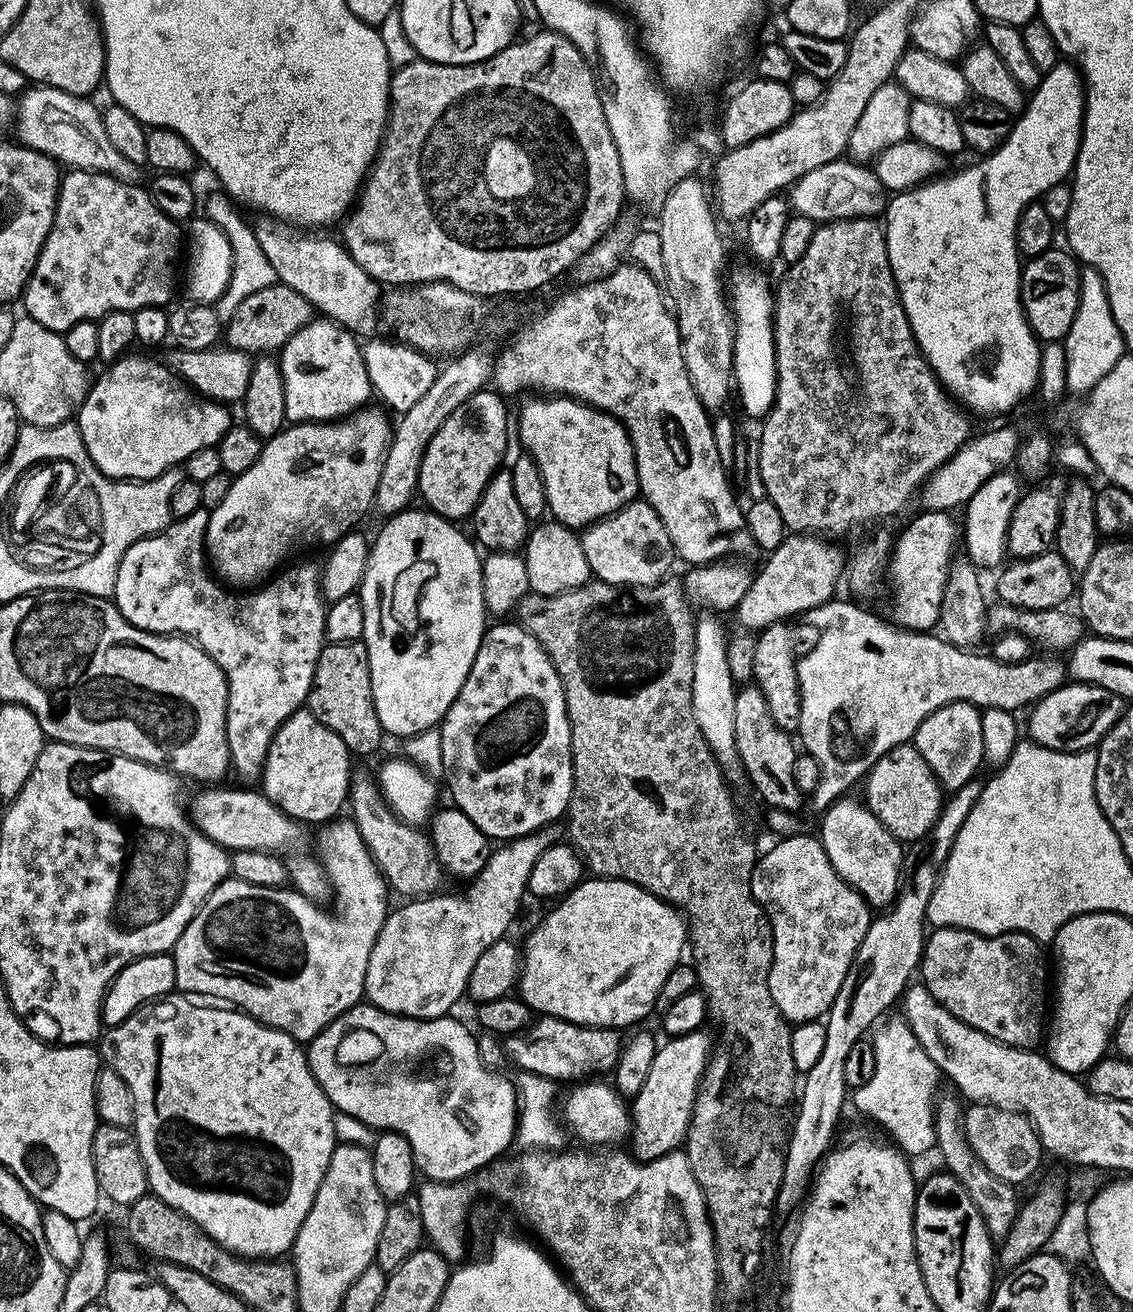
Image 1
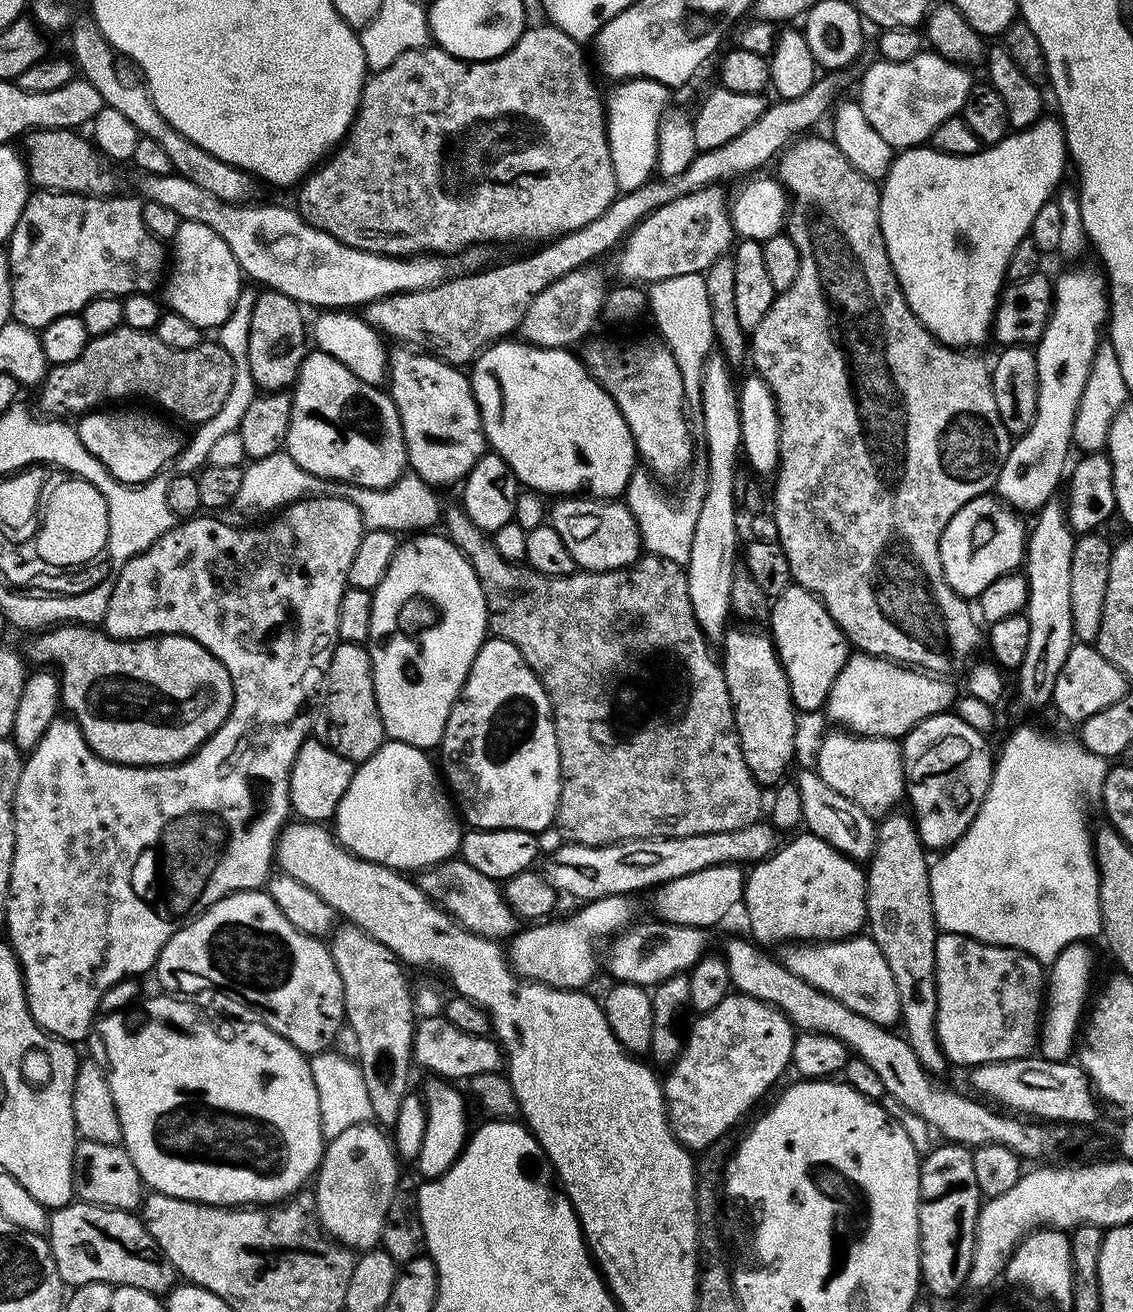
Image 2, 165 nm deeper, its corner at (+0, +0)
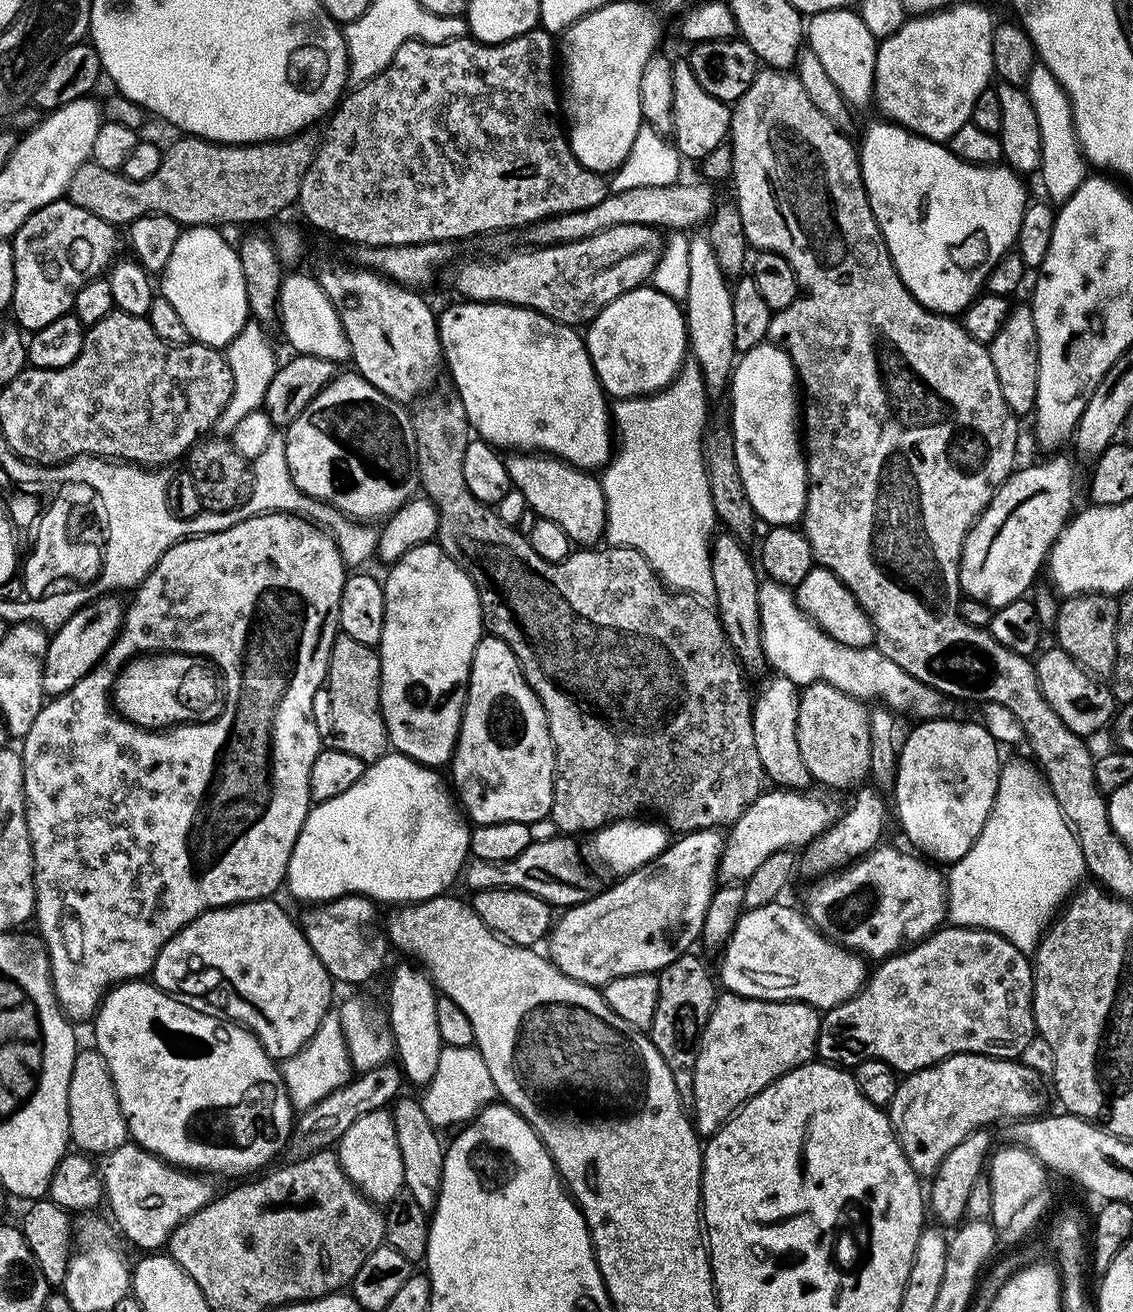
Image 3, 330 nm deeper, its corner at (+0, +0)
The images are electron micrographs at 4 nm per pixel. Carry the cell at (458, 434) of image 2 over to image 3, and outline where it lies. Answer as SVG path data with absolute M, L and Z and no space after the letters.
M324 264L318 279L342 322L351 363L356 363L355 371L370 386L397 404L407 405L407 400L415 401L423 388L439 378L440 368L442 372L437 313L432 313L417 289L405 288L370 268L349 264Z

